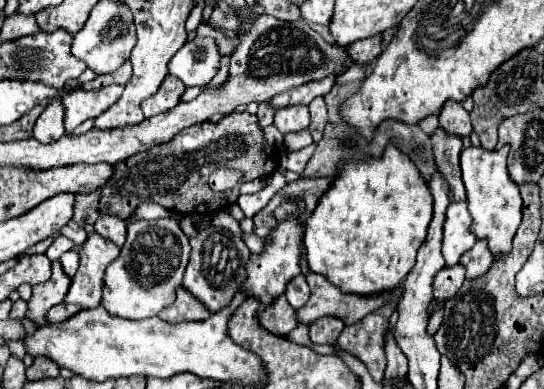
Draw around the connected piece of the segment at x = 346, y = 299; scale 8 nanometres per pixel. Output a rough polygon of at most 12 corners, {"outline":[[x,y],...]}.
{"outline":[[312,270],[308,304],[296,312],[300,324],[336,316],[354,324],[404,288],[370,296],[344,294]]}

